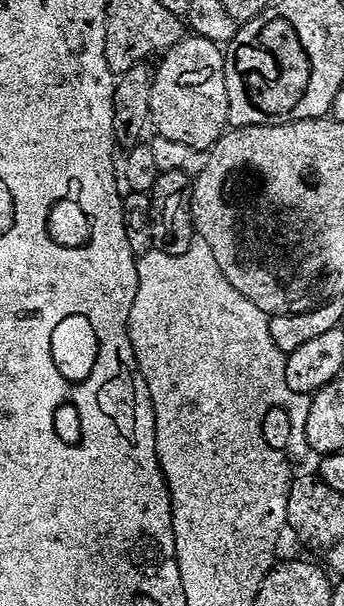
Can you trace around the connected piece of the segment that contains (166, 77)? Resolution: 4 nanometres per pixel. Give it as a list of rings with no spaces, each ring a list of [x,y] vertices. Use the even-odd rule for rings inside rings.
[[[183,35],[171,49],[161,54],[155,68],[155,82],[152,83],[150,121],[158,128],[162,137],[178,145],[195,145],[205,150],[226,132],[228,115],[228,87],[226,86],[226,53],[223,46],[197,35]]]

